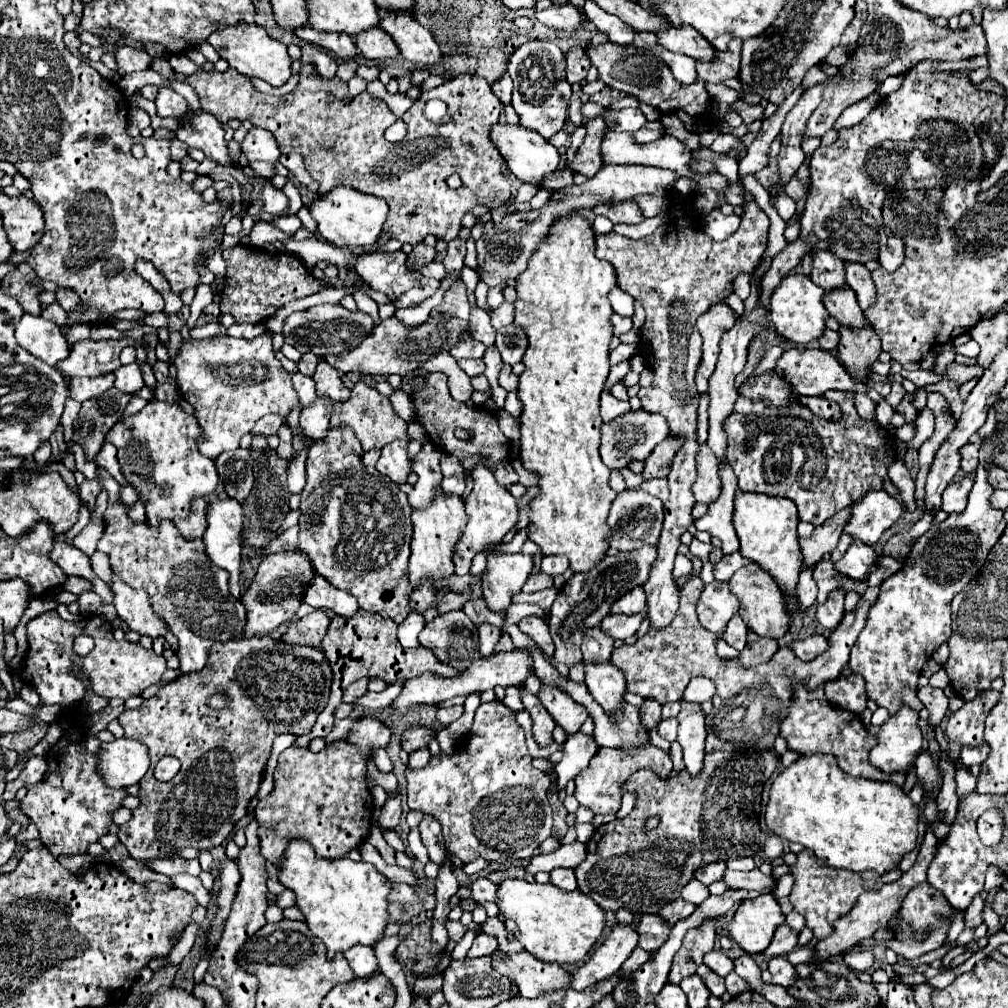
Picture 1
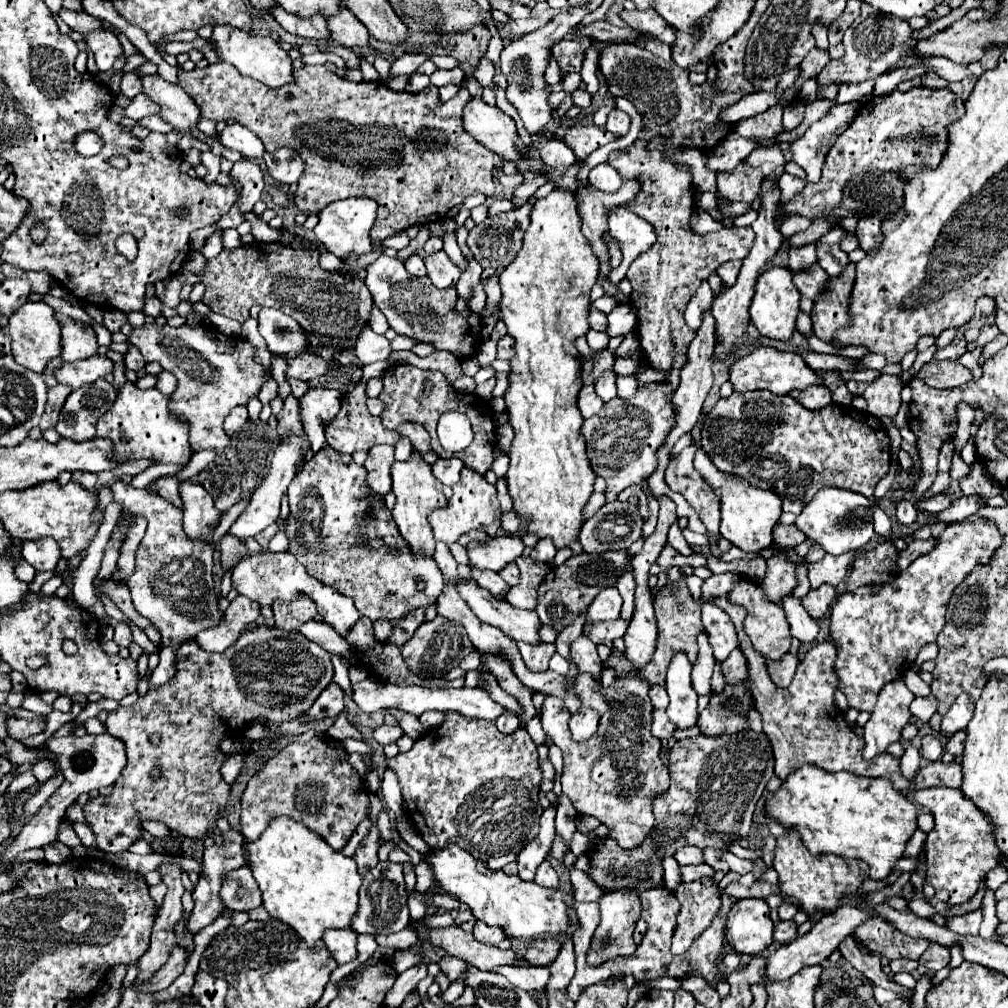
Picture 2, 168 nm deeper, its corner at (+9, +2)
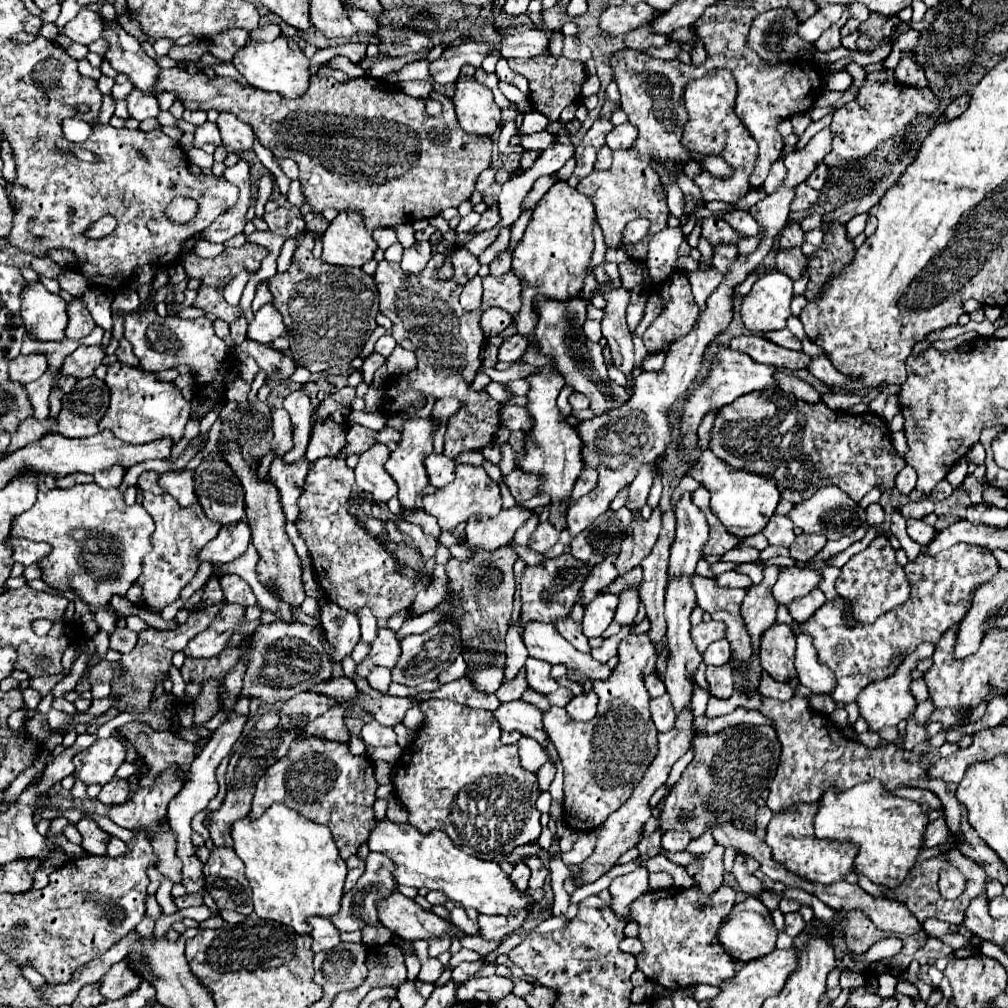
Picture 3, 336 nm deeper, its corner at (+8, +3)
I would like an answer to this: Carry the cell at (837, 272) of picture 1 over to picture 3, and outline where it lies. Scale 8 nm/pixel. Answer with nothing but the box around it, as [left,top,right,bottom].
[780,222,804,250]

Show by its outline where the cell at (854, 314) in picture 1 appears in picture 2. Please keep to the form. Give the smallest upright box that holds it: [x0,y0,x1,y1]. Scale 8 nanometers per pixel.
[793,265,829,299]

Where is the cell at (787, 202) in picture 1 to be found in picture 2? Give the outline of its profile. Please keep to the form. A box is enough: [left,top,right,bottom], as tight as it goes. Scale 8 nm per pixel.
[781,215,809,237]

